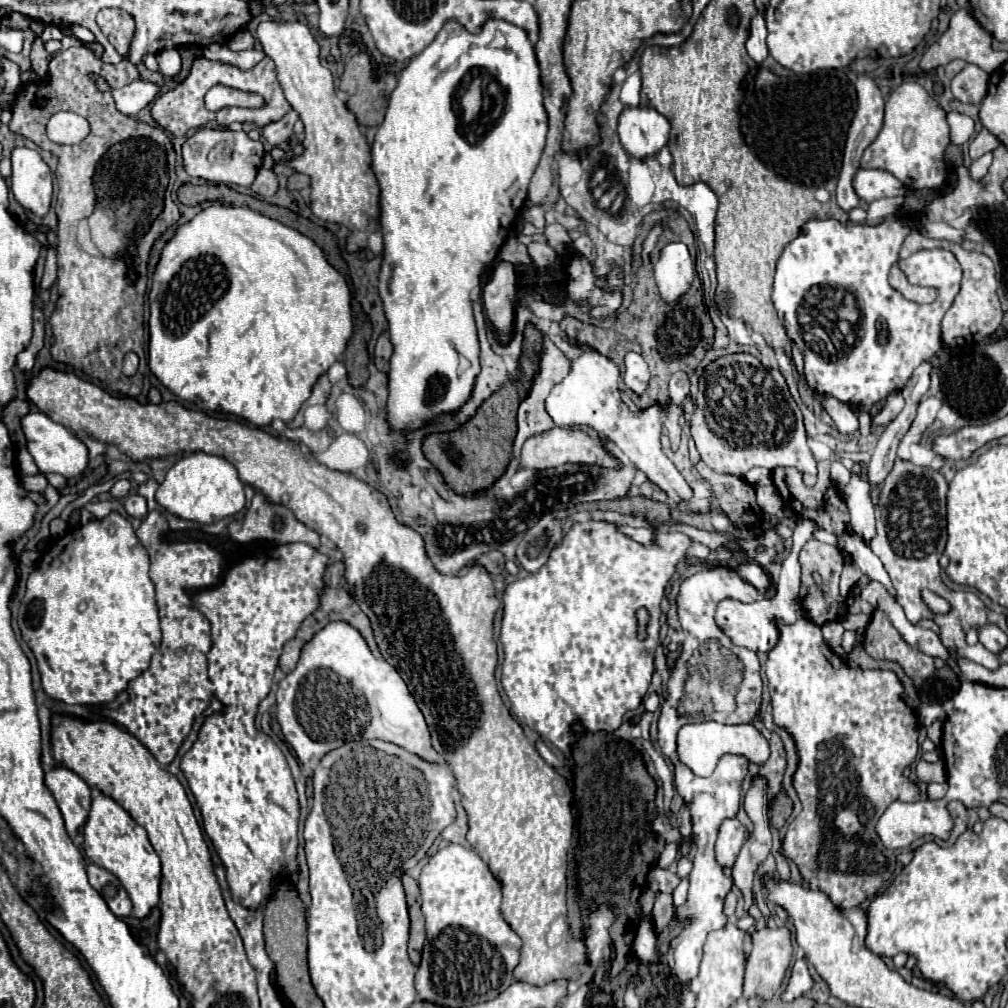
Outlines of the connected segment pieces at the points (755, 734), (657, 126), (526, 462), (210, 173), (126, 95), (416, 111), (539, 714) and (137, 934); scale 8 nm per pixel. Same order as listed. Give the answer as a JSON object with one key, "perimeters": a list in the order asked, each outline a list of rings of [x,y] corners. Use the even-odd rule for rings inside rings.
{"perimeters":[[[[700,722],[700,724],[686,724],[678,732],[678,756],[696,776],[710,776],[724,752],[740,754],[746,756],[750,762],[762,764],[770,756],[770,746],[768,740],[752,724],[726,726],[718,722]]],[[[648,106],[624,108],[618,122],[618,134],[626,154],[644,160],[646,156],[656,156],[660,148],[668,144],[670,122]]],[[[552,428],[542,434],[536,434],[524,442],[522,448],[522,468],[536,468],[536,470],[546,470],[546,468],[556,468],[566,462],[578,462],[578,464],[596,464],[596,466],[606,466],[606,468],[620,468],[620,462],[612,458],[606,452],[606,442],[604,440],[594,440],[582,430],[566,430],[566,428]]],[[[200,128],[182,146],[184,170],[188,172],[188,176],[226,186],[250,186],[258,174],[258,168],[262,166],[262,156],[264,156],[262,142],[250,140],[246,132]]],[[[136,80],[132,84],[126,84],[124,88],[112,90],[112,96],[114,96],[116,108],[122,114],[136,116],[142,108],[146,108],[146,104],[150,104],[154,100],[156,92],[158,92],[158,86],[156,84]]],[[[450,20],[444,24],[444,28],[438,32],[434,42],[418,56],[410,60],[410,64],[402,70],[398,78],[398,86],[390,94],[388,100],[388,112],[384,122],[380,124],[376,132],[376,140],[372,144],[372,170],[378,178],[380,184],[380,208],[382,208],[382,218],[380,218],[380,228],[384,236],[384,260],[382,260],[382,270],[378,278],[378,294],[382,298],[384,314],[388,320],[388,336],[394,346],[392,358],[390,358],[390,370],[388,370],[388,426],[394,432],[414,432],[428,422],[434,422],[442,414],[456,414],[466,400],[470,400],[470,392],[474,388],[474,380],[480,372],[478,364],[478,338],[476,338],[476,324],[472,316],[472,302],[470,302],[470,292],[480,284],[480,274],[484,268],[496,258],[500,246],[504,244],[506,236],[512,230],[512,222],[516,220],[518,212],[524,206],[526,194],[528,194],[528,184],[530,178],[538,166],[538,160],[544,150],[544,138],[546,138],[546,128],[548,128],[548,118],[546,110],[542,106],[542,84],[540,84],[540,68],[536,62],[536,54],[532,44],[528,42],[528,36],[522,28],[508,24],[504,20],[488,20],[482,28],[480,34],[470,34],[466,28],[462,28],[456,20]],[[482,84],[490,90],[484,92],[482,96]],[[488,98],[496,98],[496,120],[494,122],[478,122],[478,114],[484,106],[488,106]],[[460,358],[466,358],[470,366],[462,366]]],[[[586,518],[572,524],[536,574],[506,586],[502,594],[504,616],[500,628],[500,642],[506,652],[502,688],[520,724],[526,724],[562,752],[568,752],[574,740],[578,740],[572,732],[574,722],[580,722],[586,732],[614,732],[620,728],[624,714],[642,704],[650,686],[654,654],[660,642],[660,602],[688,546],[688,536],[668,532],[666,528],[654,528],[654,542],[644,546],[622,534],[612,522]],[[638,608],[650,612],[646,640],[638,640]]],[[[154,908],[146,918],[136,918],[136,916],[128,916],[124,920],[130,928],[130,934],[134,936],[134,940],[138,940],[138,944],[146,946],[148,952],[154,956],[158,946],[156,946],[156,934],[158,934],[158,924],[160,924],[160,910]]]]}

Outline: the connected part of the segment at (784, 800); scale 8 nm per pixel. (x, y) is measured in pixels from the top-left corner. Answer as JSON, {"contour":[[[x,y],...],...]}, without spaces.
{"contour":[[[778,792],[774,798],[772,798],[772,802],[770,802],[770,814],[772,814],[772,824],[774,824],[774,828],[778,830],[778,828],[782,828],[784,826],[784,822],[788,820],[788,816],[792,814],[792,800],[786,796],[786,792]]]}

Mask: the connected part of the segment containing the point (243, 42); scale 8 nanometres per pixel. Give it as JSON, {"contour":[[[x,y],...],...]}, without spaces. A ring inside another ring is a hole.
{"contour":[[[242,30],[234,34],[234,38],[228,42],[230,50],[252,50],[254,48],[254,36],[248,30]]]}

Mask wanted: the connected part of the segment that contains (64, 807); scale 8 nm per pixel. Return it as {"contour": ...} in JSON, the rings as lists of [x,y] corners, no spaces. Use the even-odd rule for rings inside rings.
{"contour":[[[56,766],[46,774],[46,786],[60,806],[68,834],[74,838],[86,824],[90,812],[90,786],[64,766]]]}

